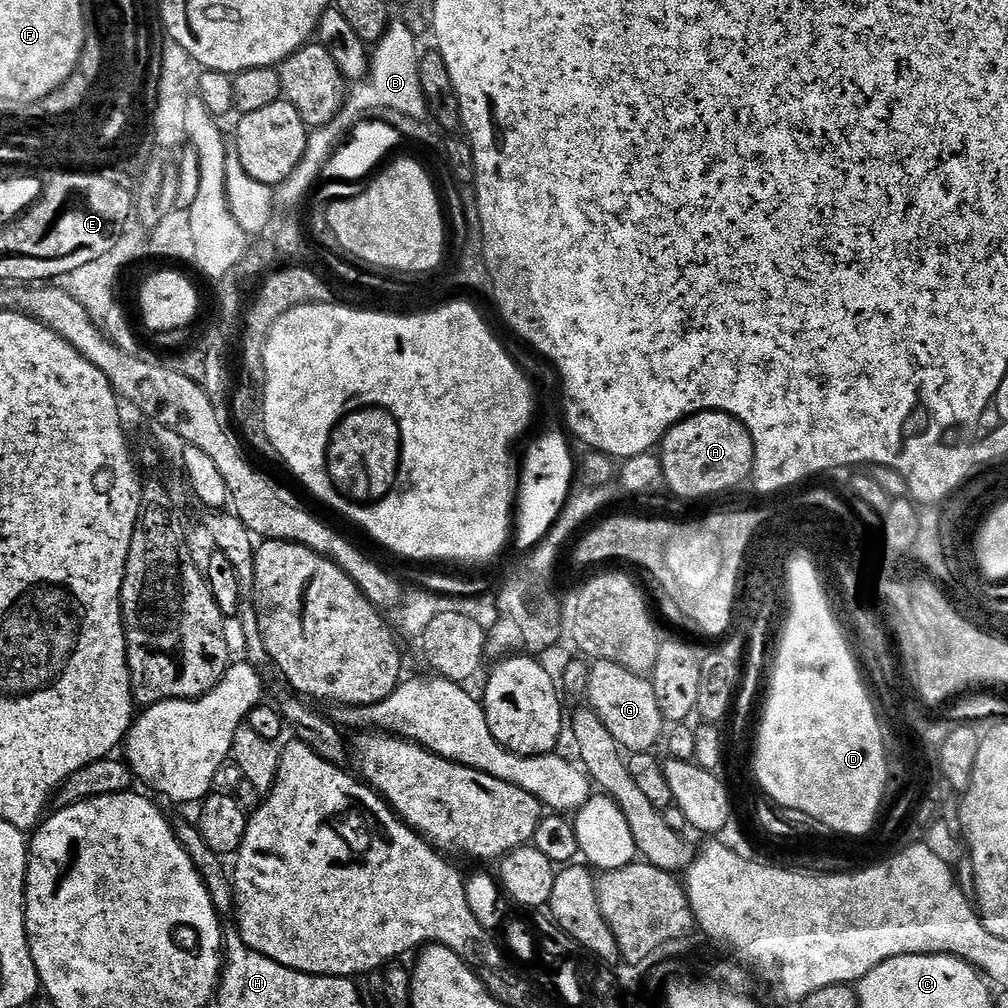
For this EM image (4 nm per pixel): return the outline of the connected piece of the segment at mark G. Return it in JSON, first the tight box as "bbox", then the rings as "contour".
{"bbox":[587,660,666,753],"contour":[[[597,660],[589,667],[587,698],[592,711],[602,718],[602,722],[606,722],[606,730],[614,734],[621,749],[629,753],[652,752],[659,740],[661,743],[666,732],[666,721],[658,708],[658,698],[647,675],[626,670],[618,666],[618,662]]]}

